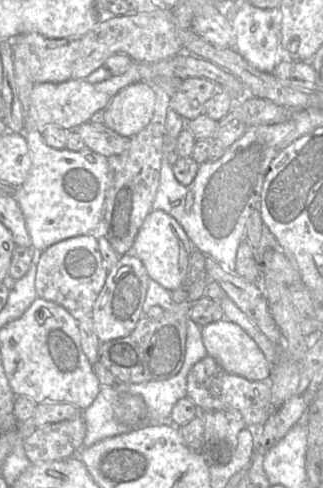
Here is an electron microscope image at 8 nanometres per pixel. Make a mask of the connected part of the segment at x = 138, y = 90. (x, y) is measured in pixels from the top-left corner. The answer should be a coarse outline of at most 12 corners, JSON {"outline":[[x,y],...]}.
{"outline":[[145,82],[118,92],[104,124],[133,137],[150,122],[155,93]]}

